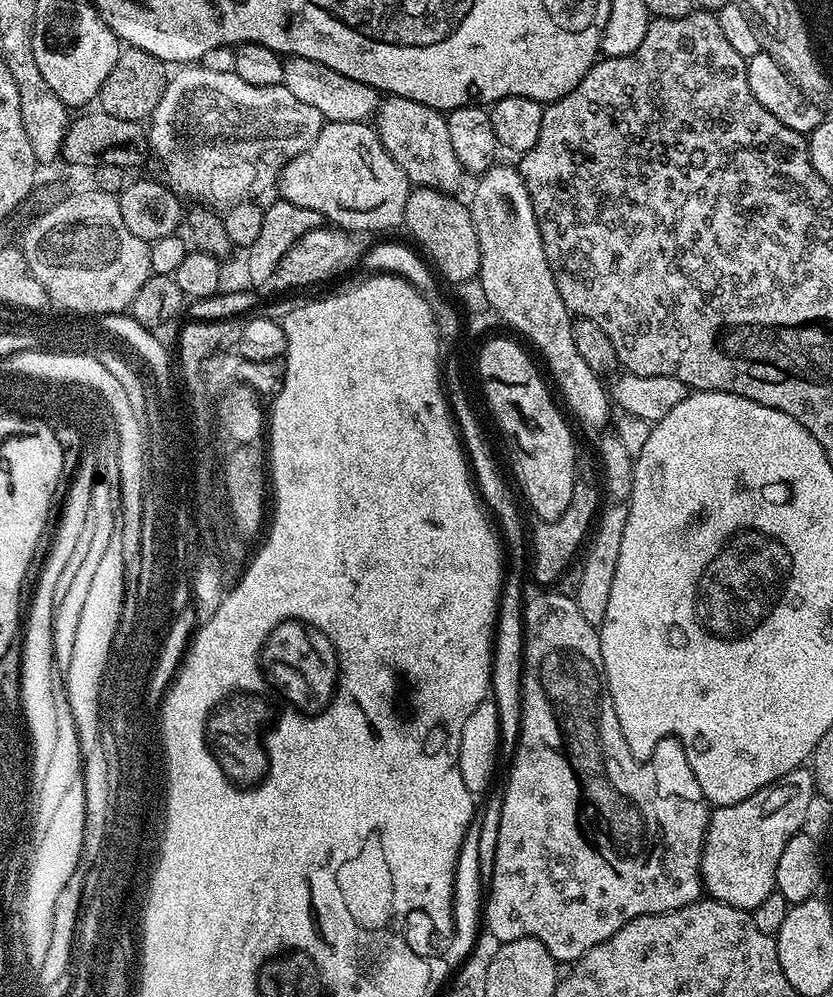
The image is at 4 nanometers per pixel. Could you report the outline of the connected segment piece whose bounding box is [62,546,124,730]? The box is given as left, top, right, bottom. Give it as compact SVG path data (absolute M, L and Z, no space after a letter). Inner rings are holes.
M113 546L103 558L94 573L82 618L78 622L78 635L74 638L74 658L66 669L63 687L66 689L74 722L80 730L100 730L101 722L101 684L104 683L108 661L112 655L113 640L119 629L120 615L124 606L124 568L122 550Z

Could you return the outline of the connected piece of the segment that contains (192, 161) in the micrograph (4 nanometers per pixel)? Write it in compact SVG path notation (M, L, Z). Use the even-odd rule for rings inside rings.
M184 66L179 69L180 72L169 79L166 90L162 94L162 102L158 102L158 106L152 112L150 123L147 125L148 146L154 160L164 167L163 183L167 184L177 196L185 201L196 200L201 205L211 206L216 210L226 210L230 206L234 206L238 202L246 202L247 200L256 200L267 190L268 187L275 185L280 179L280 172L291 160L298 158L298 154L302 154L302 150L306 150L318 138L318 134L324 129L325 119L322 114L318 114L318 110L314 110L314 106L306 106L306 102L302 102L299 98L294 98L294 94L290 94L290 90L286 90L283 84L275 84L274 86L250 86L250 82L242 82L242 78L238 78L238 74L231 70L219 72L216 68L200 68L204 66Z

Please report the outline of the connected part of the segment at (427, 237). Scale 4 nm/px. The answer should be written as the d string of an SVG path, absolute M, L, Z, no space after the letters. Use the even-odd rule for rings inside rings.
M413 187L406 198L403 222L419 251L431 261L435 271L453 286L477 279L480 275L480 243L474 230L472 210L465 201L463 204L456 199L460 198L433 188Z

